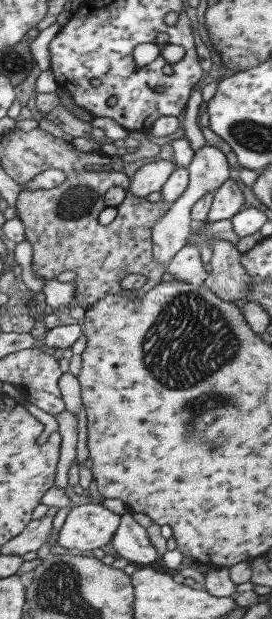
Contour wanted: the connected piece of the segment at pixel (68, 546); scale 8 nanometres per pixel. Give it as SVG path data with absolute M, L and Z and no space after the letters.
M82 503L71 508L57 534L55 550L87 553L110 543L119 515L101 503Z

